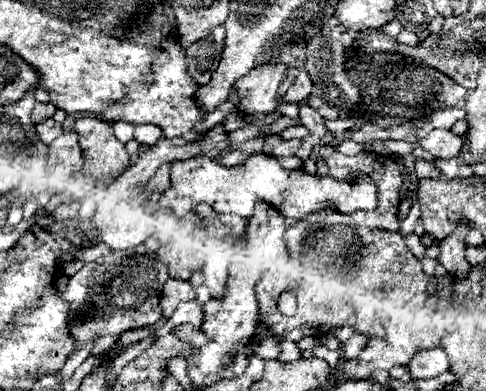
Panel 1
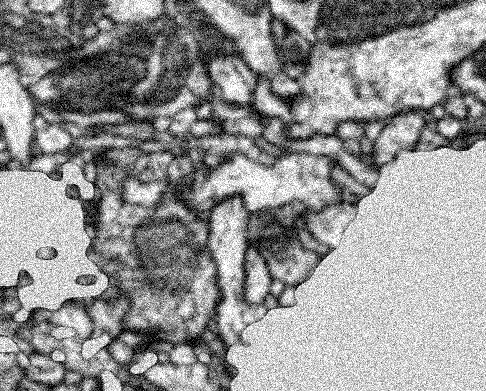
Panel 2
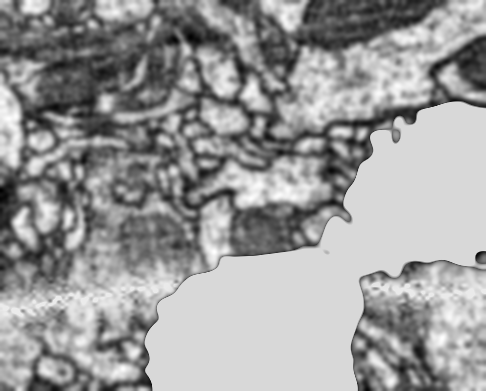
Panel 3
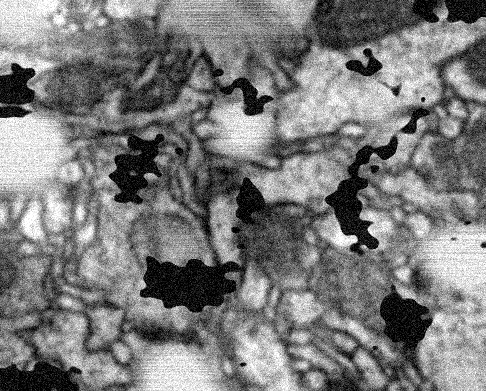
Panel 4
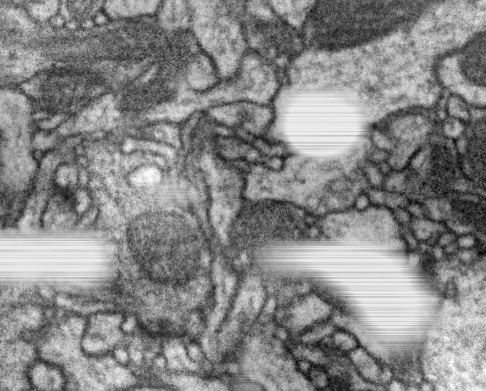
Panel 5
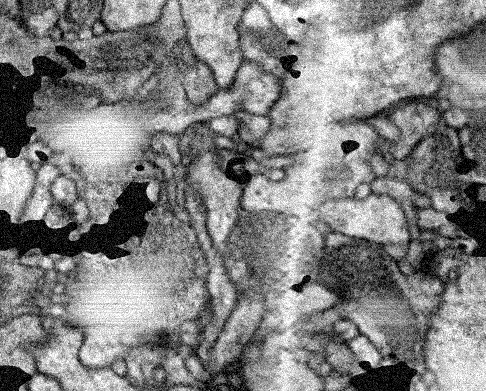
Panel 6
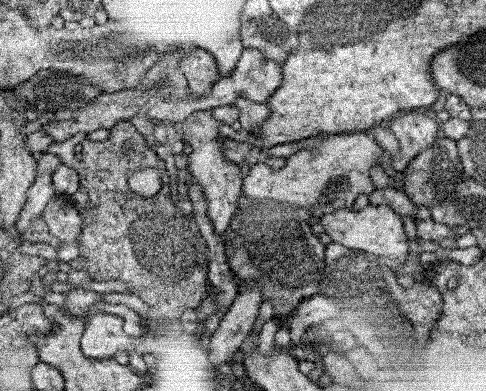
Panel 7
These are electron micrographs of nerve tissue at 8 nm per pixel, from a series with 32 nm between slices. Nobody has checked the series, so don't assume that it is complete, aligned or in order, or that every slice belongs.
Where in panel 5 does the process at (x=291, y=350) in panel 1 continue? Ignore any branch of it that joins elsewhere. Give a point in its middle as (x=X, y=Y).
(x=178, y=359)

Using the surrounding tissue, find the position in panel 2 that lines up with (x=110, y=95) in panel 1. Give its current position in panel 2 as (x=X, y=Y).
(x=387, y=91)

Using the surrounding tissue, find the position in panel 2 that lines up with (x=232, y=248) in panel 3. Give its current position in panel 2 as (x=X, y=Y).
(x=243, y=245)

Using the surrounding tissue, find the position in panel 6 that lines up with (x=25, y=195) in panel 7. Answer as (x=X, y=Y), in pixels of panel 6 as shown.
(x=23, y=206)

